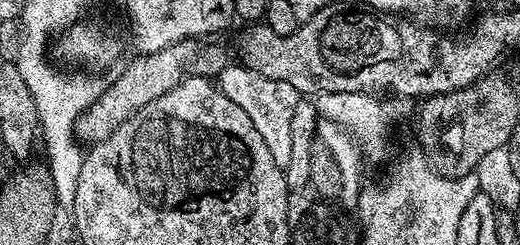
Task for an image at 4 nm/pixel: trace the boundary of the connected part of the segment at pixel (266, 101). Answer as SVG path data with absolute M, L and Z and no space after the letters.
M228 65L217 77L217 86L229 101L241 105L245 113L249 113L249 121L253 121L257 133L261 133L265 145L269 145L269 153L273 153L273 161L281 168L287 168L291 156L289 129L293 125L293 109L300 103L301 96L293 85L285 85L285 81L273 81L269 77L261 77L261 73L253 73L242 65Z

